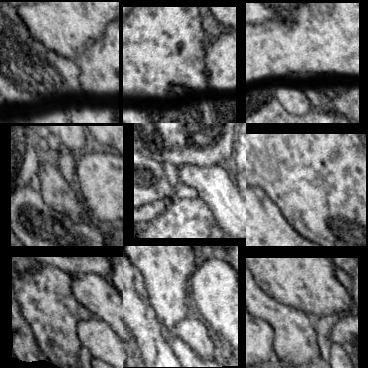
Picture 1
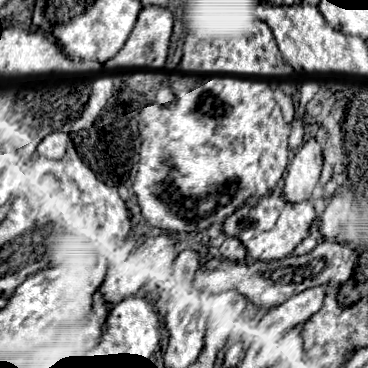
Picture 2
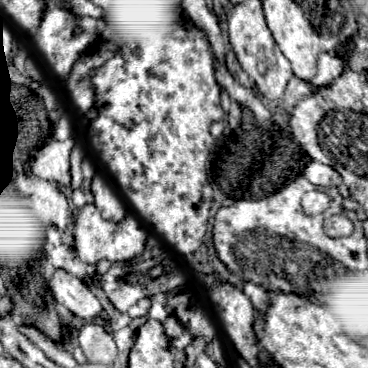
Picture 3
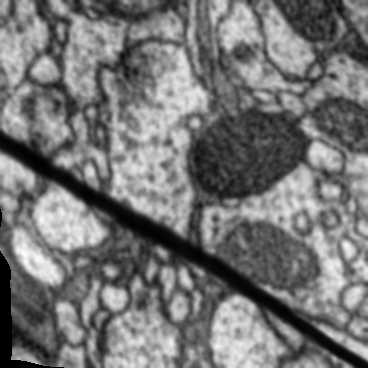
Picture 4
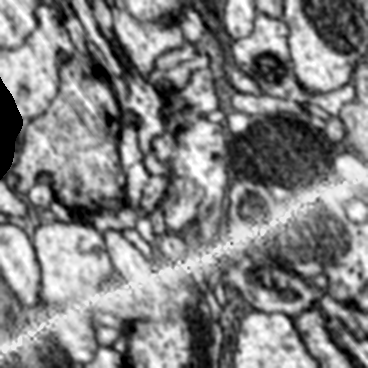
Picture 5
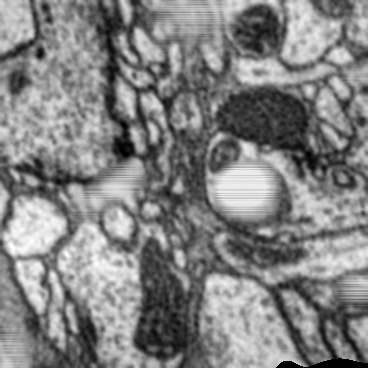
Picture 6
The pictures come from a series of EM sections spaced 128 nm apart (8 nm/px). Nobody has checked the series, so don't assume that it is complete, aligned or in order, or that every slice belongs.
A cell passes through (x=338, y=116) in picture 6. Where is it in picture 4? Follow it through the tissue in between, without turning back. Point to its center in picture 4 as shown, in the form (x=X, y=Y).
(x=292, y=101)

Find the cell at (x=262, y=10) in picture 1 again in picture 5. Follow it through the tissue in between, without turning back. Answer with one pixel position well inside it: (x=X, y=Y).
(x=262, y=55)

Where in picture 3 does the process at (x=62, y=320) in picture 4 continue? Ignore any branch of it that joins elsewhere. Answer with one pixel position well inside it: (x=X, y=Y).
(x=99, y=343)

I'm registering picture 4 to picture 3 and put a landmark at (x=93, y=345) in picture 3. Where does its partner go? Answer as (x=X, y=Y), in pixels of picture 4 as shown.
(x=77, y=336)

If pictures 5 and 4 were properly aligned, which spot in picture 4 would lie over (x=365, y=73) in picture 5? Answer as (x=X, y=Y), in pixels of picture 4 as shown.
(x=340, y=66)

